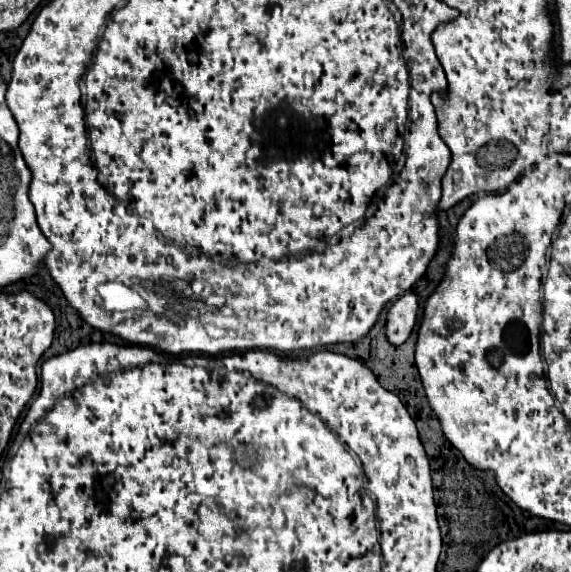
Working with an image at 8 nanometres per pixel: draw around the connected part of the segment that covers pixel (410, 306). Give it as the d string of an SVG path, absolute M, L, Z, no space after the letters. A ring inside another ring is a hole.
M407 292L401 296L387 312L387 338L391 344L403 344L419 316L419 296L415 292Z

